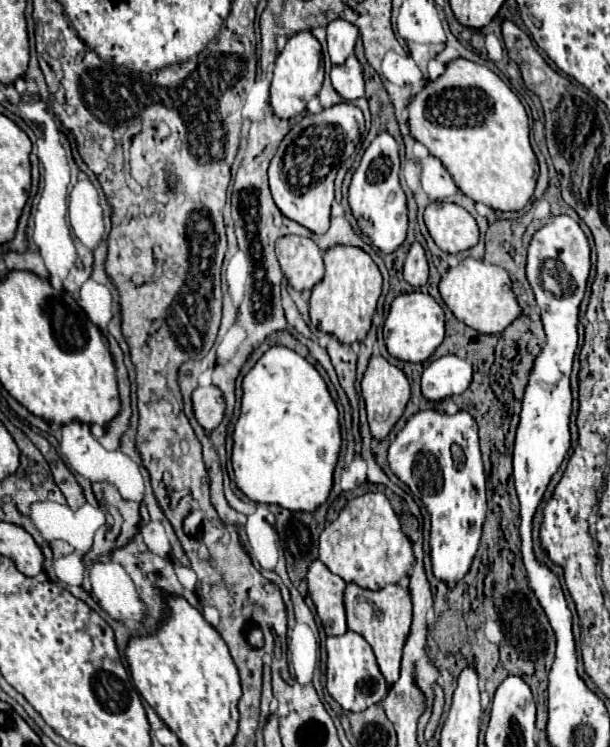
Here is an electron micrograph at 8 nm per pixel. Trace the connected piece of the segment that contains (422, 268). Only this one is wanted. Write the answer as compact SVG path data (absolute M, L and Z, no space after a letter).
M412 243L404 261L404 279L414 289L420 289L428 281L428 261L420 243Z

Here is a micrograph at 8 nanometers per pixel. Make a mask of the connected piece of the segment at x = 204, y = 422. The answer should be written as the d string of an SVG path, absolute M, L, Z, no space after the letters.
M208 385L208 387L198 387L192 393L192 409L196 421L204 427L206 433L216 429L224 417L224 397L218 387Z

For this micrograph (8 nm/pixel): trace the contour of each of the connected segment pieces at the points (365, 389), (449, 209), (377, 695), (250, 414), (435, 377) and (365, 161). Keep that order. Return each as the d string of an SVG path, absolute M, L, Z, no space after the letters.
M376 355L370 359L370 365L364 373L364 379L362 379L362 397L366 401L366 413L368 413L368 423L370 423L370 433L376 441L382 441L390 431L392 427L396 425L396 421L402 417L404 413L404 407L410 399L410 383L406 379L406 375L390 365L384 357Z
M430 203L424 209L424 223L434 243L446 253L460 253L478 243L478 225L474 217L456 203Z
M346 631L344 635L338 637L328 637L326 639L326 651L328 651L328 661L326 661L326 689L342 705L346 711L364 711L370 705L382 701L388 693L388 685L376 665L376 657L372 653L372 647L364 637L360 637L354 631Z
M270 347L242 377L240 417L232 441L234 481L250 501L314 511L328 499L342 443L338 409L320 373L296 351Z
M446 355L432 361L422 373L422 395L438 403L446 397L460 395L472 381L472 365L456 355Z
M380 133L364 151L358 169L352 175L348 187L348 205L352 215L358 221L360 231L370 237L370 241L382 253L394 253L406 239L408 229L408 215L406 215L406 195L398 181L400 171L400 157L398 157L398 143L392 135Z

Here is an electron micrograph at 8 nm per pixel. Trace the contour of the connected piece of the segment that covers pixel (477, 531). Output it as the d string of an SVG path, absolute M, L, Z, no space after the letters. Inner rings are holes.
M426 409L412 415L390 445L388 463L392 473L410 487L412 495L420 497L430 513L432 573L436 579L444 581L448 589L452 589L470 571L486 519L486 475L474 417L466 411L446 415L444 411L436 409ZM452 445L462 449L466 465L454 465L450 453Z

